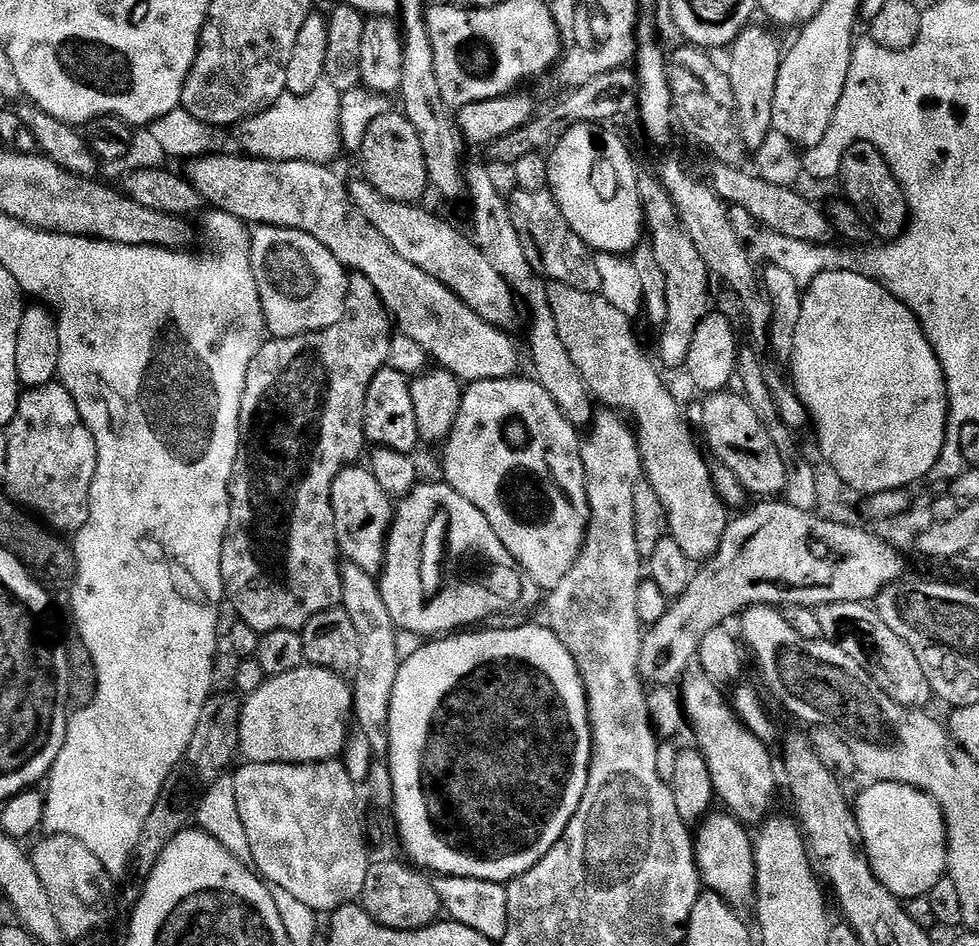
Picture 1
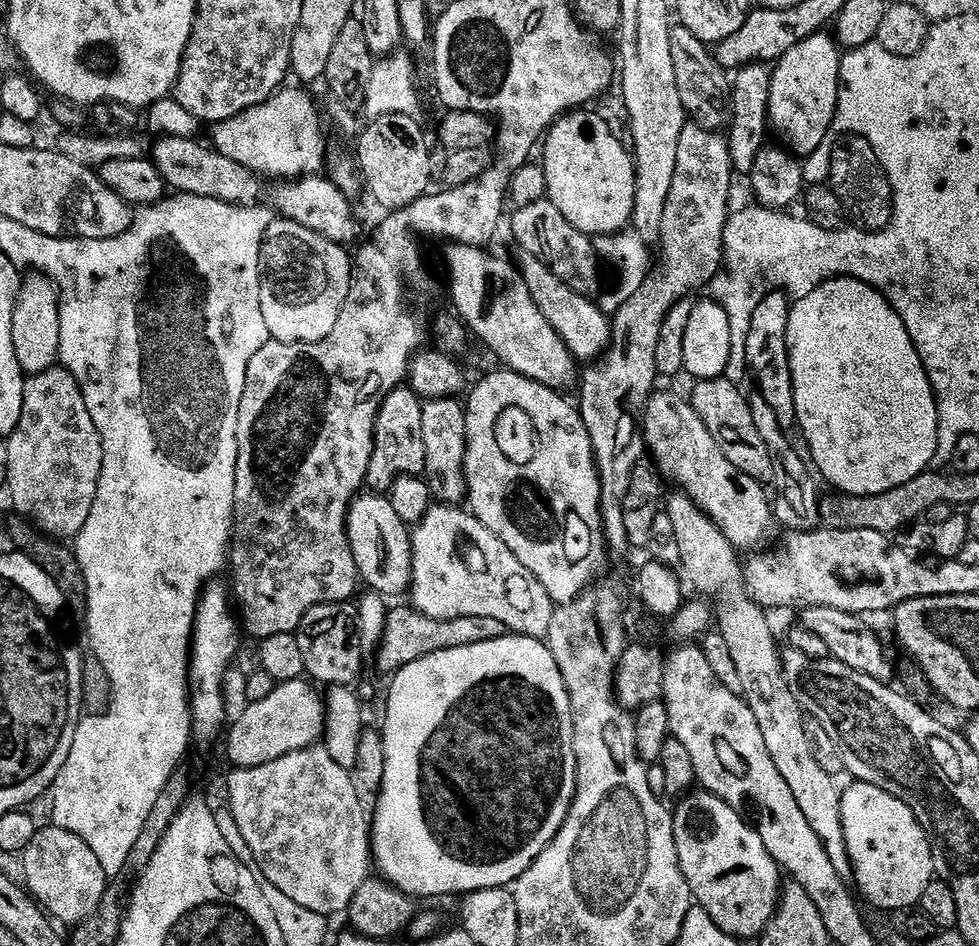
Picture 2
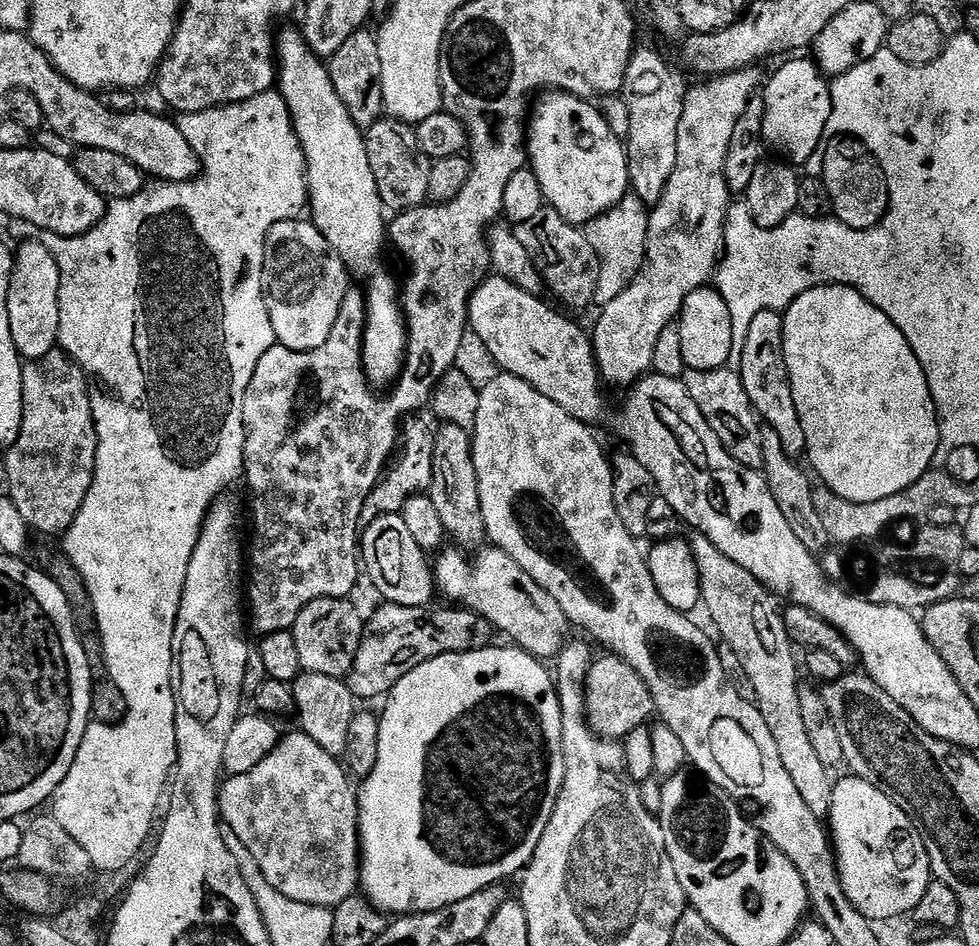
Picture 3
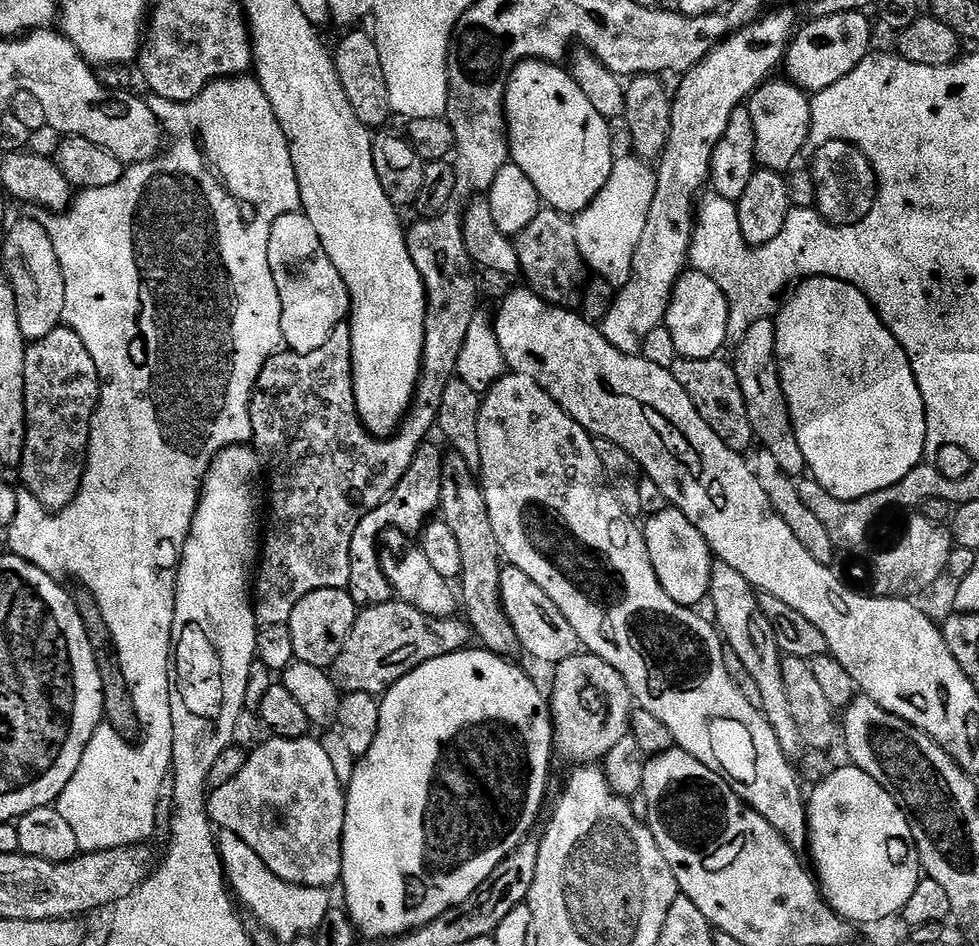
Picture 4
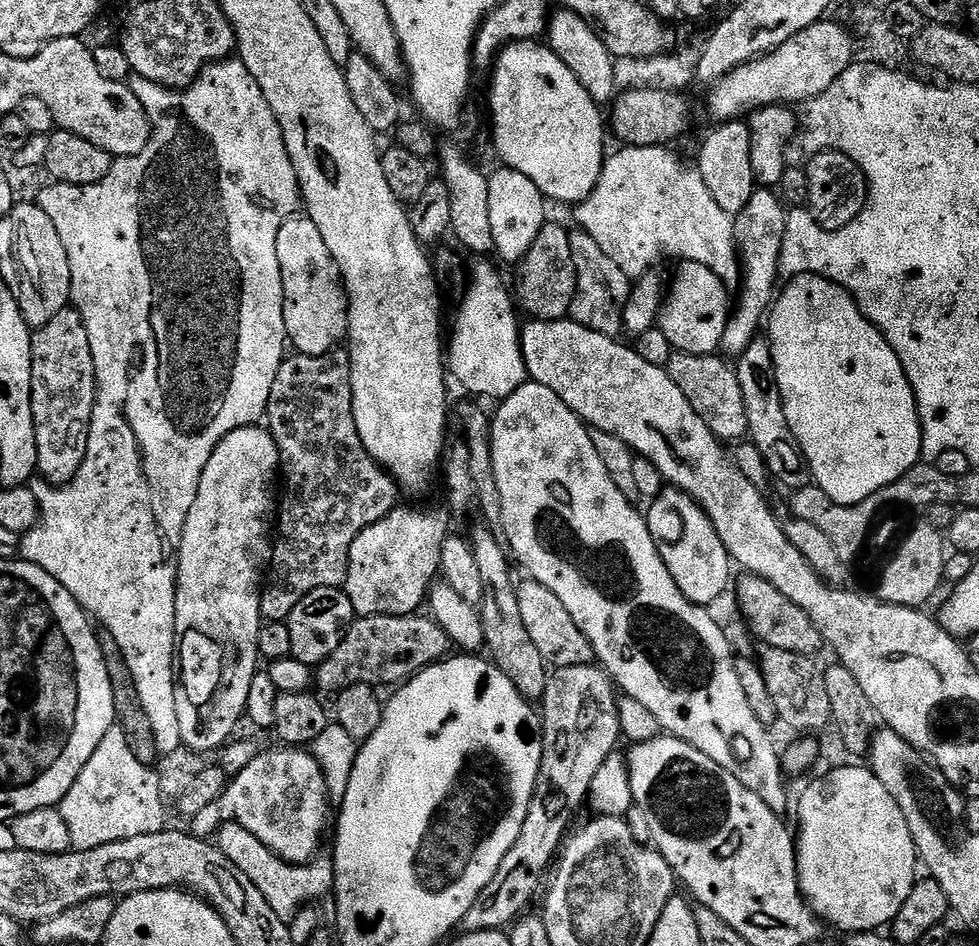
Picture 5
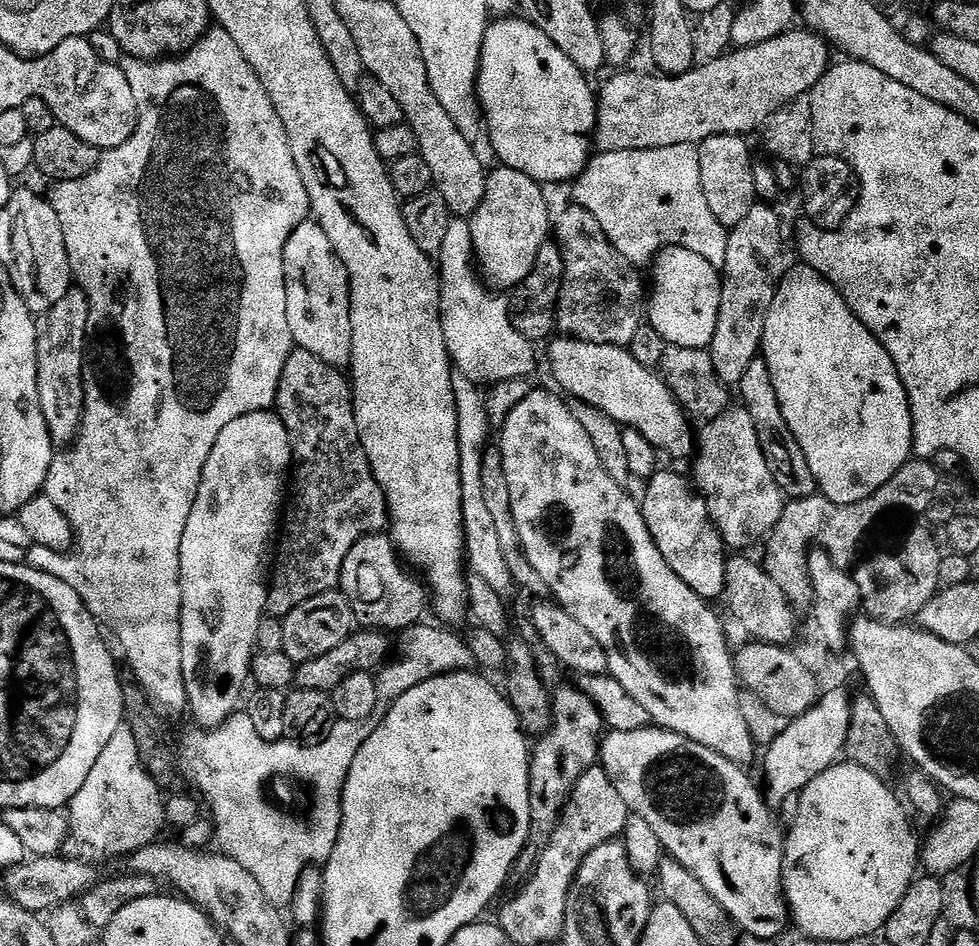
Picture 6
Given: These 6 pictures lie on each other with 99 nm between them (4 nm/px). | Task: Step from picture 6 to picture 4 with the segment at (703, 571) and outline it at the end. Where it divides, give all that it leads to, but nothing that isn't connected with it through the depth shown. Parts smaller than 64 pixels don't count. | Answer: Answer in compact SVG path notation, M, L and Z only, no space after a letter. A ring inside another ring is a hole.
M669 506L660 513L649 515L643 521L642 531L654 574L658 574L658 582L662 582L662 590L666 590L666 594L670 594L674 602L687 608L696 608L703 600L705 603L712 591L714 557L712 547L706 542L706 538L702 538L698 526L694 526L694 522L686 518L686 514Z

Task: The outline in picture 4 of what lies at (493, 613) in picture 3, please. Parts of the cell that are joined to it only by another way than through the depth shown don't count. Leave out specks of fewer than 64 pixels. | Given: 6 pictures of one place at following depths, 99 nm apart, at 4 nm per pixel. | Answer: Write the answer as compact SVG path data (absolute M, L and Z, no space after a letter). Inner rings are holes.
M511 566L501 567L500 593L506 610L506 618L510 618L510 626L514 626L514 634L518 634L520 647L525 653L529 652L536 660L544 664L555 666L566 662L566 658L577 655L582 645L578 634L574 634L574 626L566 622L566 614L550 602L550 594L538 586L522 570Z

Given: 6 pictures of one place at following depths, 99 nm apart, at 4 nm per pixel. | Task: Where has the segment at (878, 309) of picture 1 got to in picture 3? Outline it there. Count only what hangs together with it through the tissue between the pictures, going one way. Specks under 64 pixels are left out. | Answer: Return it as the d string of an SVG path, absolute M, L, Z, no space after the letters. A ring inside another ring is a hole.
M823 284L817 288L806 290L783 313L784 317L784 361L790 378L790 390L794 394L794 406L798 406L798 418L802 418L802 434L806 434L806 460L812 463L814 471L820 475L819 483L830 489L838 498L846 498L846 502L878 502L882 498L890 498L888 488L896 488L905 492L911 484L918 482L922 474L933 467L932 459L937 459L940 452L940 418L934 406L934 398L930 394L930 386L926 382L926 374L922 370L922 362L914 358L914 350L910 350L910 342L906 342L906 334L878 310L858 290L848 288L845 284Z

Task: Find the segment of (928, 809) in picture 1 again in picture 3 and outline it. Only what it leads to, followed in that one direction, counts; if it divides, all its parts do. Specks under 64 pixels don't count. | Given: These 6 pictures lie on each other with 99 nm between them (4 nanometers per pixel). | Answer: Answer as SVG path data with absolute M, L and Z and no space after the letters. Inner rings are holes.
M845 774L832 785L832 805L826 817L830 825L830 839L836 854L836 870L846 898L854 902L861 914L873 922L883 922L894 915L908 916L915 913L926 886L934 879L924 837L912 819L875 784L858 776Z

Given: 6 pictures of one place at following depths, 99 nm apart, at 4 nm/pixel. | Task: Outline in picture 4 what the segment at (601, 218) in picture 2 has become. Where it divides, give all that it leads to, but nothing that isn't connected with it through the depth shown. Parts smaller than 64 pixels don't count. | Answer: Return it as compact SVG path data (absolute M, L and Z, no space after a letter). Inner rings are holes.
M523 60L512 71L504 99L504 113L508 119L508 150L511 163L517 164L534 182L541 201L553 212L575 214L586 210L590 202L606 186L606 178L612 173L612 132L609 121L605 120L594 105L582 94L578 82L574 82L567 67L547 60Z

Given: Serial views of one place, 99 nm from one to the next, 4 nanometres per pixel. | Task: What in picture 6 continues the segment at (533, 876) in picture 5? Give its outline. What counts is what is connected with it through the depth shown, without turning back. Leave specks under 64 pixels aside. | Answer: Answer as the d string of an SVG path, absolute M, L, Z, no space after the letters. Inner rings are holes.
M578 686L555 689L552 698L552 728L535 741L530 752L528 777L530 778L530 834L528 845L512 867L510 877L513 885L519 886L531 876L536 868L536 859L550 842L560 816L568 805L577 782L586 770L597 767L600 760L600 746L606 735L604 715L596 703Z

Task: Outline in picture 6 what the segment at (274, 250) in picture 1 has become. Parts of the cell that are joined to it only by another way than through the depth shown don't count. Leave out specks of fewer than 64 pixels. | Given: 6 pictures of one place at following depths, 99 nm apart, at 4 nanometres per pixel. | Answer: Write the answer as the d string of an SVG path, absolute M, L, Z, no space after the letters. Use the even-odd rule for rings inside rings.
M309 218L303 220L294 230L294 234L290 234L290 238L284 247L284 277L286 278L286 319L290 322L290 334L292 342L296 348L305 348L310 354L314 354L318 358L322 358L322 362L326 362L330 366L344 370L352 363L352 327L350 326L350 286L348 285L348 271L343 262L338 258L338 254L334 250L334 246L330 242L330 238L326 238L326 230L322 230L322 226L317 224L315 219Z

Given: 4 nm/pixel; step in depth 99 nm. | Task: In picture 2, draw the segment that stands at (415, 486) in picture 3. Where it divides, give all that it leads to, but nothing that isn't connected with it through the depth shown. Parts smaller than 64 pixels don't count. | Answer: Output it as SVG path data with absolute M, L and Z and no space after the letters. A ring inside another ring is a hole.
M412 387L395 388L384 399L378 410L374 426L374 454L370 458L370 470L366 481L369 489L387 493L400 476L417 476L426 466L426 446L422 439L422 410L424 404Z

